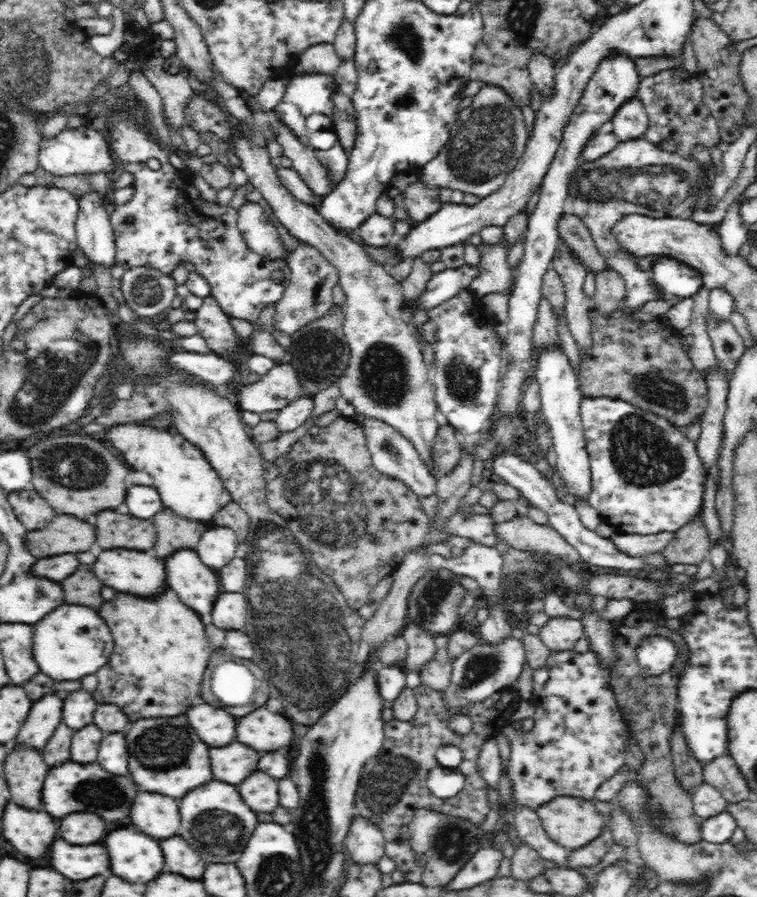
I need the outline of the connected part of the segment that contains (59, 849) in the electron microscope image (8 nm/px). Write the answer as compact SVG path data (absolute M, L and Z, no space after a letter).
M56 840L56 844L52 844L50 864L70 880L86 880L104 874L110 868L110 858L102 844L74 846L64 840Z

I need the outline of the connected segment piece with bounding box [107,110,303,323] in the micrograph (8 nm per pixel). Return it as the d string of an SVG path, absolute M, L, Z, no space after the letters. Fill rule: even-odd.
M123 111L118 114L111 114L107 120L108 134L111 136L111 146L115 150L116 157L120 160L123 171L132 173L134 183L132 188L136 189L135 194L128 203L121 206L116 205L116 210L110 214L111 226L114 229L116 243L116 264L124 266L125 269L146 266L155 268L164 274L170 275L180 263L192 262L197 267L197 273L210 284L211 296L214 297L222 310L230 317L242 318L250 323L256 322L264 306L275 304L283 296L285 289L291 280L291 270L286 260L266 259L256 254L246 244L241 230L238 229L238 214L240 208L248 203L261 206L266 212L269 220L277 227L284 245L288 251L300 251L303 245L292 235L279 221L273 209L267 204L266 199L252 184L238 187L228 206L220 206L217 203L209 203L200 192L194 187L193 182L186 180L180 171L169 162L169 152L164 146L158 145L146 128L140 130L140 121L137 114ZM281 270L284 274L283 282L274 282L272 272Z

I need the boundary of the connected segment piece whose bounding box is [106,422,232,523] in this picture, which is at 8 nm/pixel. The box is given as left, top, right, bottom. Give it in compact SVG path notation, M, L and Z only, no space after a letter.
M138 422L112 427L106 437L110 439L112 446L122 452L130 467L144 470L152 476L153 487L158 488L162 502L182 519L208 522L213 520L216 512L232 501L221 478L202 452L179 433L157 431L156 428L144 427Z

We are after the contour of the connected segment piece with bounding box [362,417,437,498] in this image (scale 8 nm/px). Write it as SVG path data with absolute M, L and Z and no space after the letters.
M366 417L362 426L372 465L376 467L378 472L402 481L422 498L432 496L437 491L437 478L434 477L433 473L430 473L429 468L422 462L417 450L408 439L401 436L386 422L376 418Z

